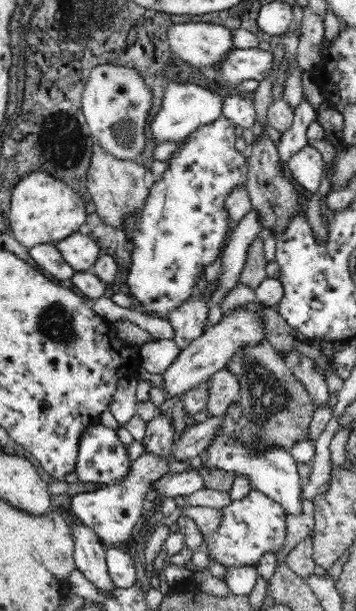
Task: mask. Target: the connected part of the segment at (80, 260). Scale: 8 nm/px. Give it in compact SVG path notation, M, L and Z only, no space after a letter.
M79 232L67 236L65 240L61 240L55 246L63 254L63 260L71 268L75 268L75 272L87 272L89 266L95 266L99 256L103 256L99 246L95 244L95 240L79 234Z

